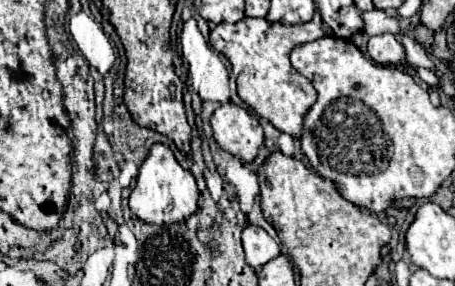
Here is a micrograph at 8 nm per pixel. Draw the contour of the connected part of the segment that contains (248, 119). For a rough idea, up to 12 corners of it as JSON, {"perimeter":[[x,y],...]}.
{"perimeter":[[234,102],[214,110],[212,134],[224,152],[256,158],[264,132]]}

